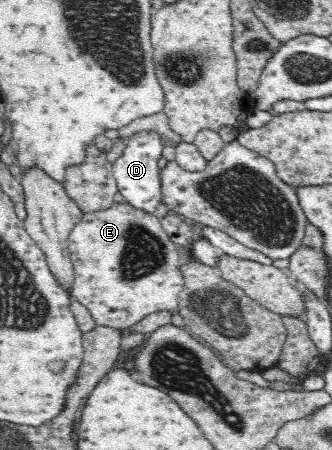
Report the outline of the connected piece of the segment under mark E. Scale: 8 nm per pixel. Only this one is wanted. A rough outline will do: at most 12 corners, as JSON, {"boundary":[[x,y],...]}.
{"boundary":[[124,202],[68,236],[72,296],[122,331],[178,310],[183,251]]}

